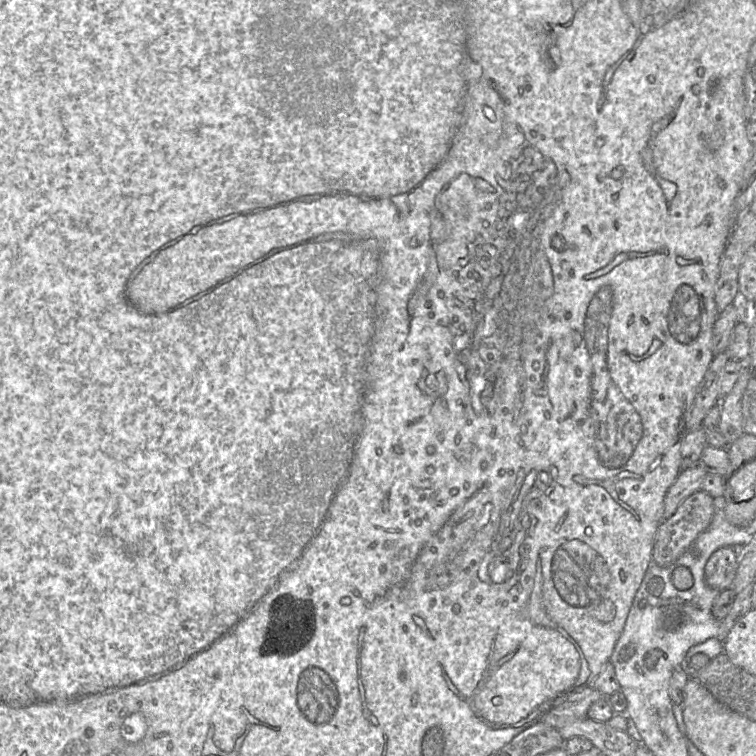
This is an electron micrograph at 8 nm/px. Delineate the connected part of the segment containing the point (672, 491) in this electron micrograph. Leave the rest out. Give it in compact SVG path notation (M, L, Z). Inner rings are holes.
M700 464L681 470L666 493L663 520L671 517L687 497L701 490L706 474L706 470Z

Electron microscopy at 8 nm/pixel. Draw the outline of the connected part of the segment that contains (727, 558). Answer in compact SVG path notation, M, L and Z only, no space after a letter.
M730 546L717 549L705 565L705 582L718 591L731 588L737 572L737 559Z

